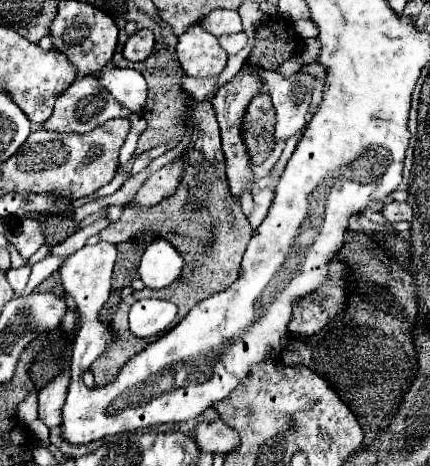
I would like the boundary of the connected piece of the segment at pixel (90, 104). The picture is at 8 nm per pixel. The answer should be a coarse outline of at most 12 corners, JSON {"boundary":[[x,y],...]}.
{"boundary":[[97,73],[79,77],[59,95],[41,125],[57,133],[89,133],[129,117]]}

